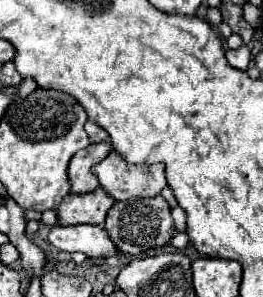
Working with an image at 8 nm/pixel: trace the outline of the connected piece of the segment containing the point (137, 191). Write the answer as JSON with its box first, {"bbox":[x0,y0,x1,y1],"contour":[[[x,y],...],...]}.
{"bbox":[92,151,166,201],"contour":[[[116,151],[94,165],[92,171],[106,193],[116,201],[126,201],[130,197],[156,197],[166,187],[162,163],[130,165]]]}

